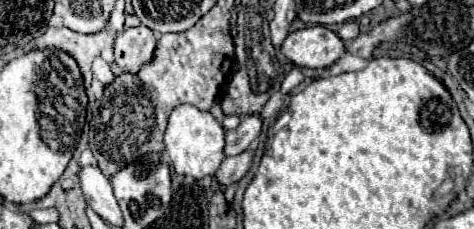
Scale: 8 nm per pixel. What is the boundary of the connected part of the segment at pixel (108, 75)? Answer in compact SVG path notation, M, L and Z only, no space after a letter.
M100 57L94 59L92 63L92 72L95 77L98 77L98 79L104 83L104 85L106 85L106 83L110 83L110 81L114 79L114 75L112 75L112 71L110 71L109 64Z

